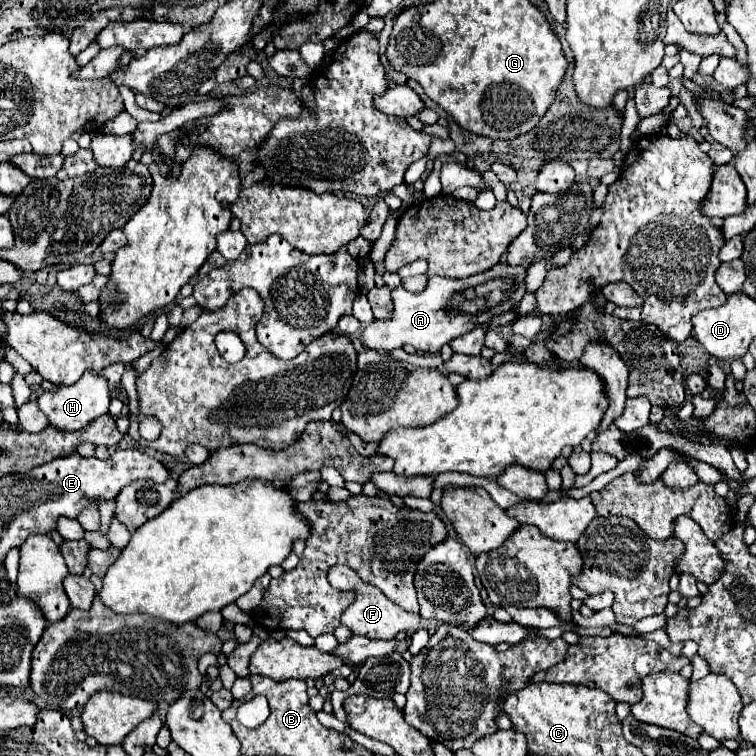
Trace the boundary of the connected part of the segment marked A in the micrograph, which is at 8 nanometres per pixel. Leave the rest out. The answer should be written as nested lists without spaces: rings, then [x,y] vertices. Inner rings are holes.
[[[495,265],[493,269],[489,269],[487,273],[479,273],[467,279],[447,279],[447,277],[429,277],[427,287],[421,293],[411,293],[403,287],[397,287],[391,291],[391,301],[393,301],[393,313],[389,319],[385,321],[373,321],[369,323],[363,333],[361,333],[361,343],[367,349],[375,349],[381,353],[389,353],[393,349],[411,345],[415,347],[417,353],[439,353],[441,347],[453,339],[457,339],[459,335],[465,335],[469,331],[473,331],[475,327],[483,325],[491,315],[489,313],[481,313],[479,315],[463,315],[463,313],[451,313],[445,311],[447,301],[455,295],[461,293],[467,287],[477,287],[481,283],[487,283],[489,279],[497,279],[497,277],[511,277],[515,283],[523,283],[525,279],[525,269],[523,267],[509,267],[509,265]]]

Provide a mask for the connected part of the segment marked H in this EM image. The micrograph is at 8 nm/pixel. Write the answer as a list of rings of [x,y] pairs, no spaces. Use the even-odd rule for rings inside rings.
[[[87,371],[77,381],[77,385],[57,387],[57,393],[45,391],[37,399],[37,405],[45,413],[45,417],[49,419],[49,425],[55,427],[55,429],[59,429],[59,431],[79,431],[79,429],[83,429],[85,425],[89,425],[97,417],[105,415],[107,409],[109,409],[109,403],[111,403],[111,395],[109,395],[107,383],[105,383],[103,377],[95,375],[93,371]]]

